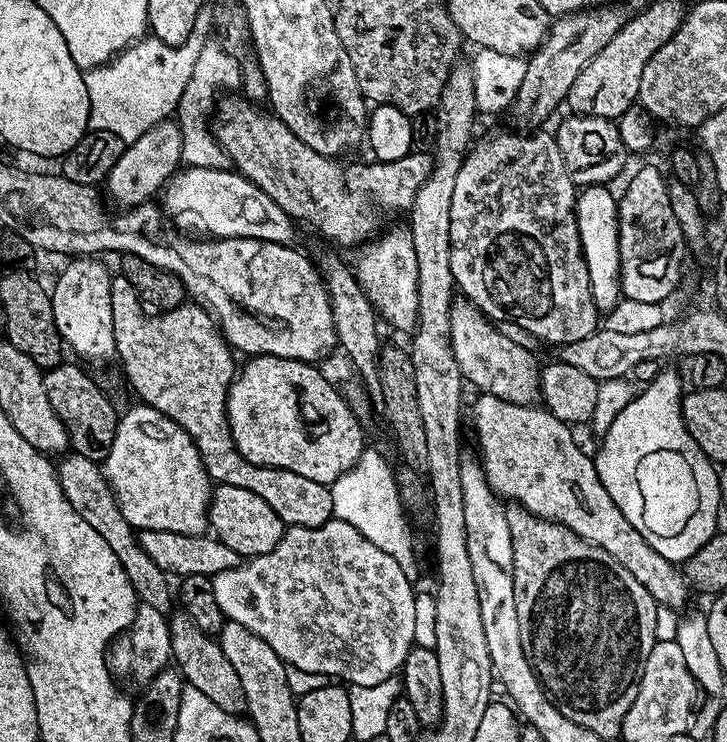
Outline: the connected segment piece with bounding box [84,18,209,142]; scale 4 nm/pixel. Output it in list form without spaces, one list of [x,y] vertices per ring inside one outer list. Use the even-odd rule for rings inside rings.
[[[197,20],[184,44],[170,46],[148,34],[102,66],[87,69],[84,81],[86,94],[90,94],[89,129],[106,130],[131,142],[142,138],[158,122],[169,119],[179,109],[182,94],[186,94],[186,82],[194,74],[194,62],[198,62],[198,54],[209,39],[206,20]]]

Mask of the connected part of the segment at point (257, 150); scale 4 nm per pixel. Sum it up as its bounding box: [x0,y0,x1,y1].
[210,95,434,248]

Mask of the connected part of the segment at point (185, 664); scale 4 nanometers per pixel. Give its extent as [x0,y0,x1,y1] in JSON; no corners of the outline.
[168,610,247,716]

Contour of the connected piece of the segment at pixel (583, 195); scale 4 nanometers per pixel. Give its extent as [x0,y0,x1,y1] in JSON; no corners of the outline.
[576,184,622,314]

